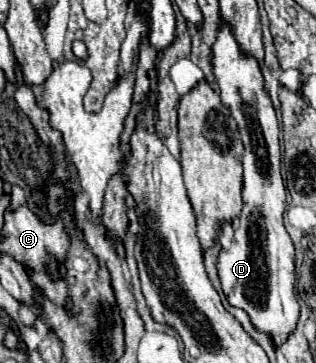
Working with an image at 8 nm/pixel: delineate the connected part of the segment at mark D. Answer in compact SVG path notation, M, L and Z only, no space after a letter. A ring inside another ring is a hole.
M221 21L217 39L211 47L211 69L221 101L239 123L239 133L245 145L243 211L235 225L235 241L231 249L221 251L217 259L217 271L229 303L247 311L253 325L279 345L295 329L299 317L299 303L295 299L295 251L291 237L283 227L287 191L281 179L279 125L269 91L265 89L259 61L241 49L233 35L233 27L227 21Z

